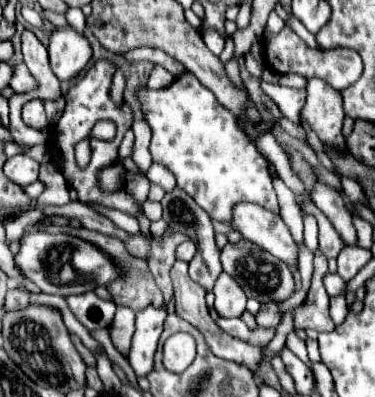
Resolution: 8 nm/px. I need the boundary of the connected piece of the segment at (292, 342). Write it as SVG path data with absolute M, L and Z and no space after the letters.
M289 332L289 334L287 334L287 342L285 342L285 346L287 346L287 348L289 348L297 358L301 358L301 360L307 364L307 368L309 368L309 370L313 370L313 368L311 368L311 360L307 358L305 342L303 342L295 332Z

